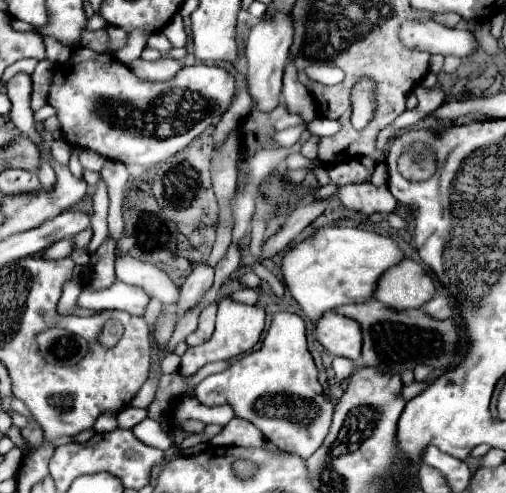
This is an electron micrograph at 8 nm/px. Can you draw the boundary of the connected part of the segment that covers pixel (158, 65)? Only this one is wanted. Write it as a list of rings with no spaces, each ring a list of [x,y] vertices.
[[[138,58],[130,64],[130,68],[140,80],[166,82],[166,80],[172,80],[176,76],[176,72],[182,68],[182,64],[178,60],[172,60],[172,58],[160,58],[156,62],[146,62],[146,60]]]

